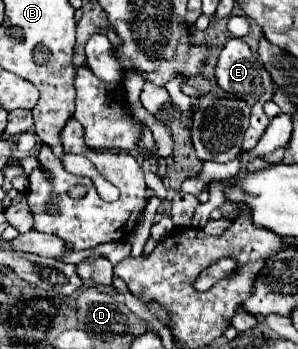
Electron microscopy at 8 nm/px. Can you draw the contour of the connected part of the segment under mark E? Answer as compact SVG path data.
M235 37L227 39L219 55L215 79L223 91L237 95L237 99L245 99L249 105L271 101L275 93L269 73L255 59L247 43Z

